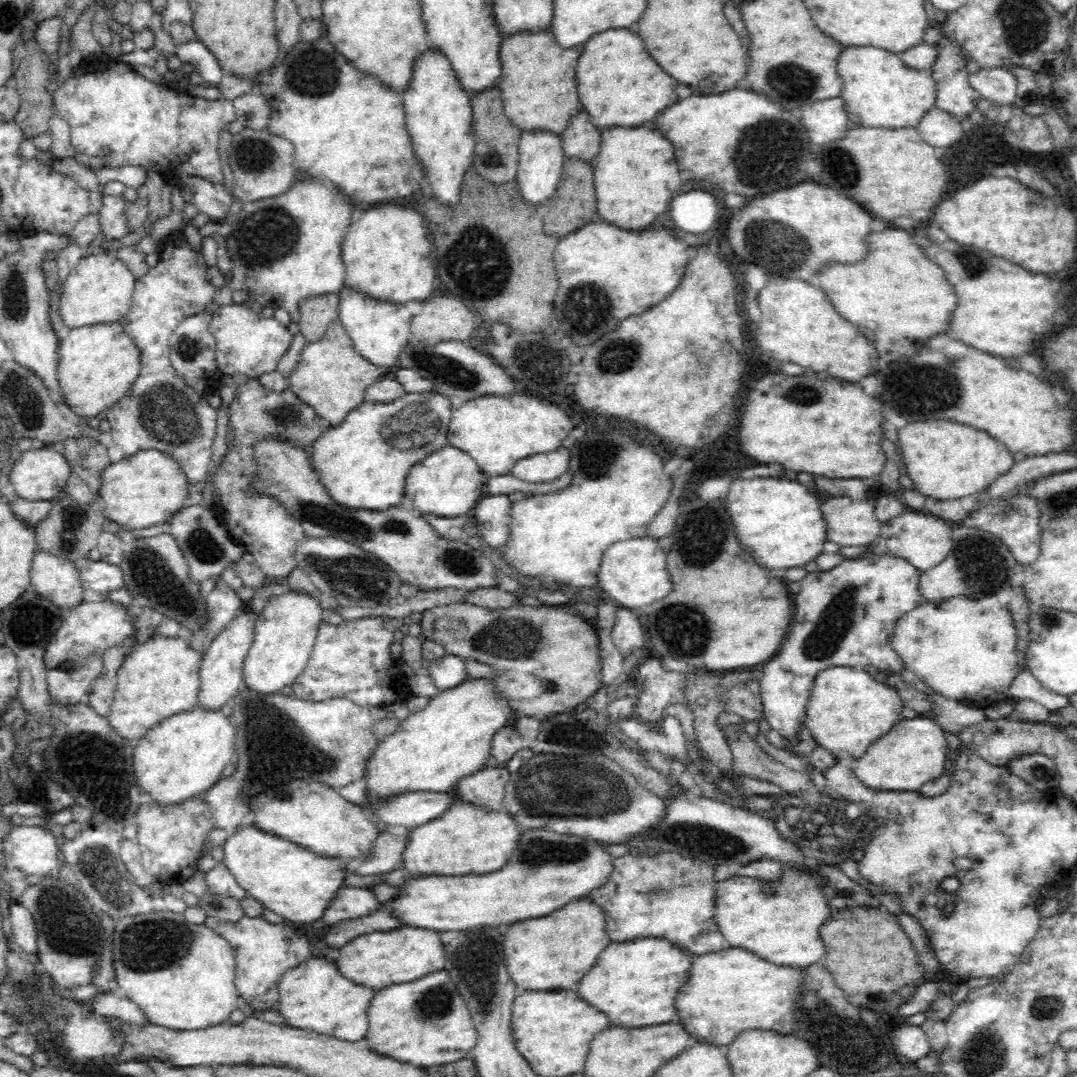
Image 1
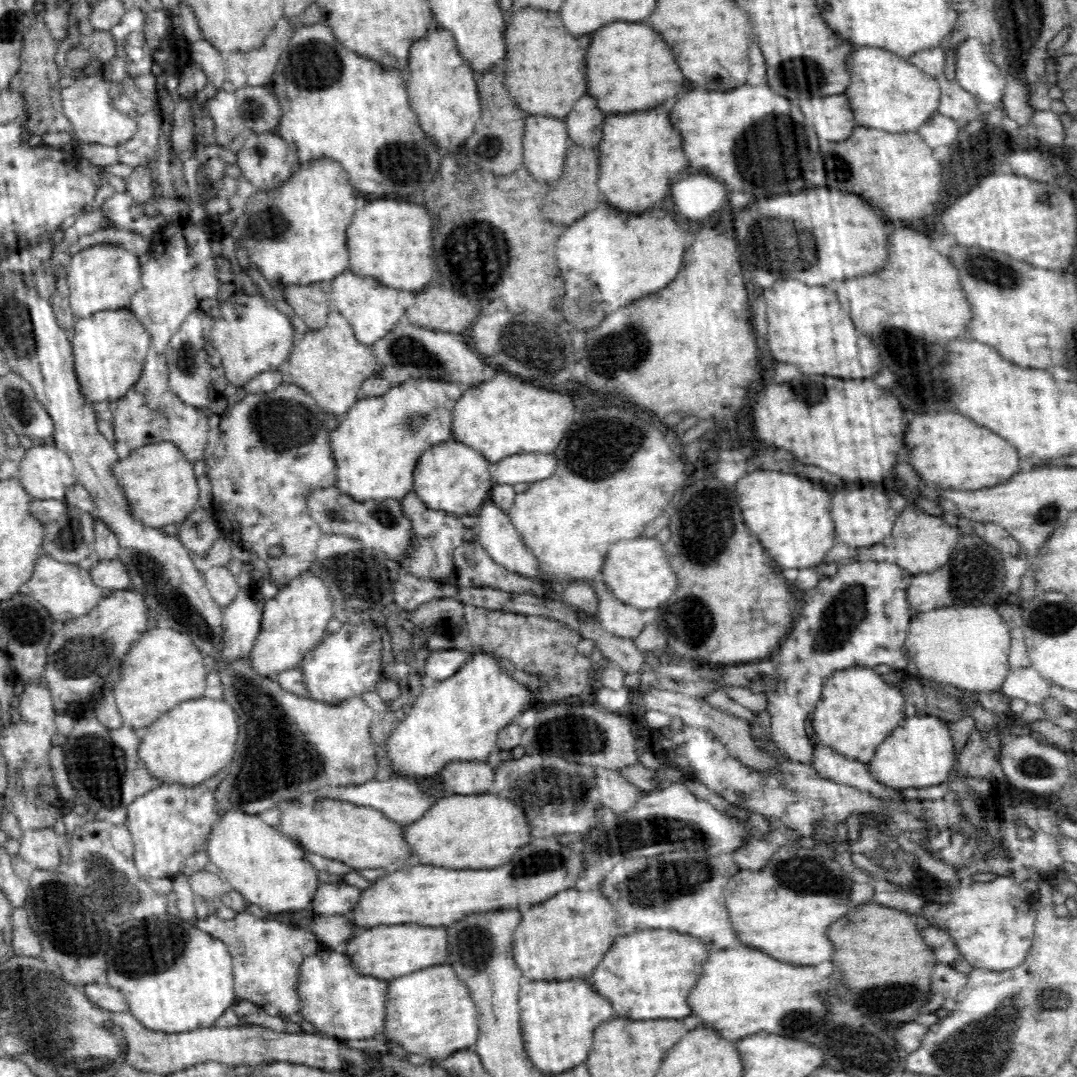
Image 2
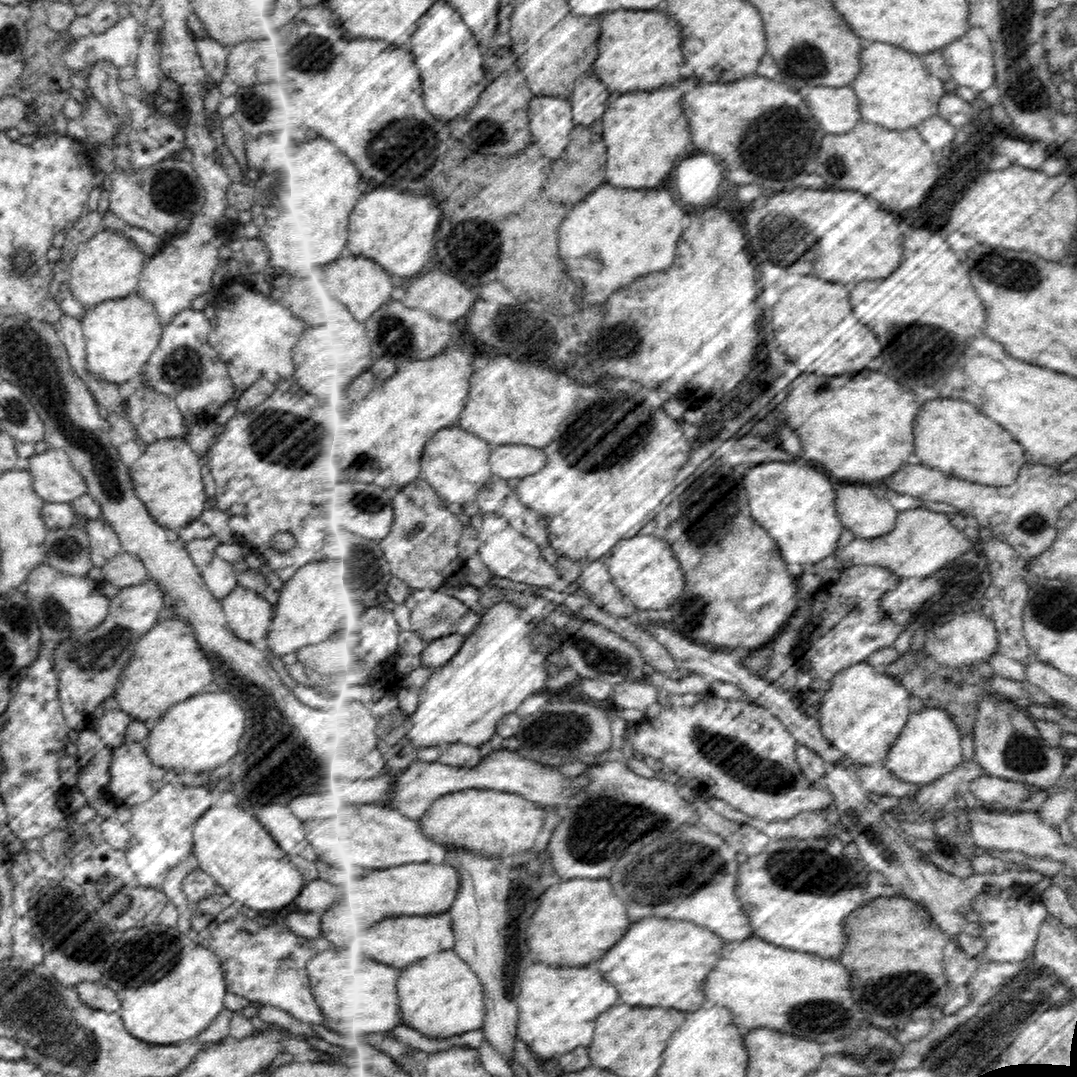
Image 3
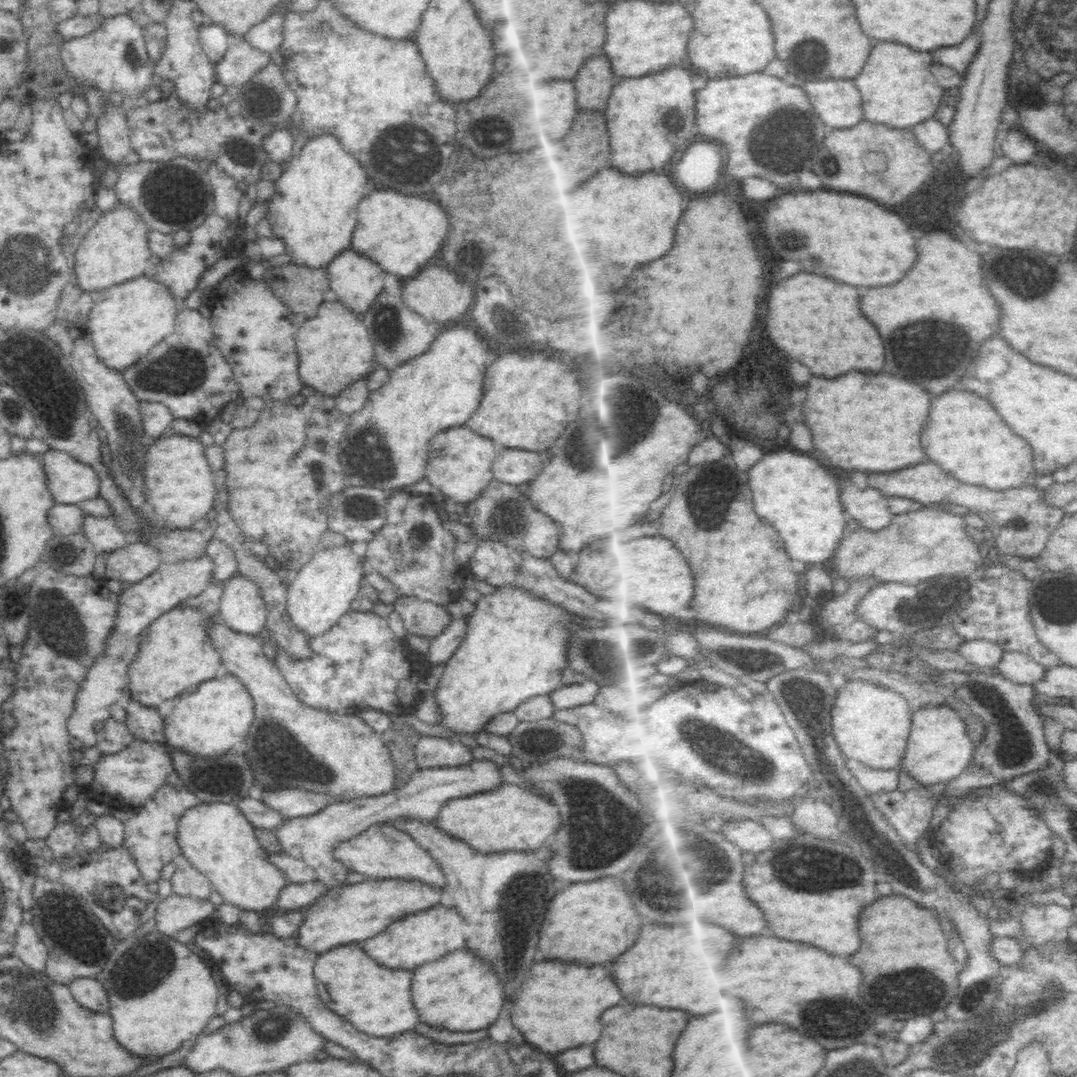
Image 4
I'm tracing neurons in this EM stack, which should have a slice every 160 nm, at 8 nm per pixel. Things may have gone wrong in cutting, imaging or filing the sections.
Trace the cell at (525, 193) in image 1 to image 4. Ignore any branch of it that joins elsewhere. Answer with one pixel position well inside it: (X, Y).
(552, 106)

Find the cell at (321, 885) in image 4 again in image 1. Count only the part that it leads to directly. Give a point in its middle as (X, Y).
(351, 903)

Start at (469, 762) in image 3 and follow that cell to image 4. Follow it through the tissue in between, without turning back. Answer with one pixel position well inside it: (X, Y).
(433, 752)

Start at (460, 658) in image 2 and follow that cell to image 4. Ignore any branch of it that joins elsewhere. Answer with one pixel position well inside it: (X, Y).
(447, 644)

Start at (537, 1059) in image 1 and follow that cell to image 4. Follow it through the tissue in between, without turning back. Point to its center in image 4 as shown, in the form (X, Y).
(561, 1007)

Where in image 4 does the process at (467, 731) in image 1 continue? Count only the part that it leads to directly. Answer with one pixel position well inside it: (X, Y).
(514, 649)

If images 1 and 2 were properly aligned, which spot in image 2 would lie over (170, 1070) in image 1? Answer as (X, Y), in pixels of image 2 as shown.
(170, 1070)

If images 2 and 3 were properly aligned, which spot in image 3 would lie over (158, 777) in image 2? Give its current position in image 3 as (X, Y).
(158, 781)

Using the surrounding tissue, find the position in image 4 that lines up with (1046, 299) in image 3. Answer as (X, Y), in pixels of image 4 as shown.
(1045, 298)

